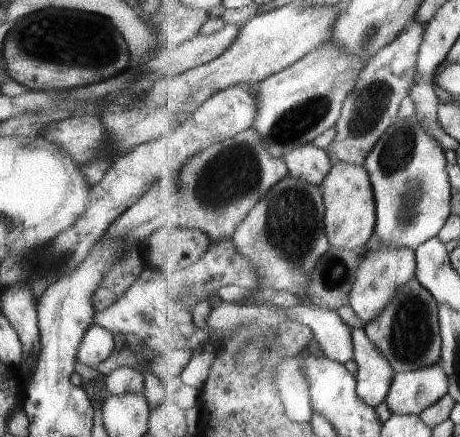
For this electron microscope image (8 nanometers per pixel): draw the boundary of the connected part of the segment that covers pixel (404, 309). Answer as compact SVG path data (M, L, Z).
M416 277L399 289L397 297L381 313L376 322L366 327L370 341L398 372L416 371L443 361L443 339L439 324L438 301Z

